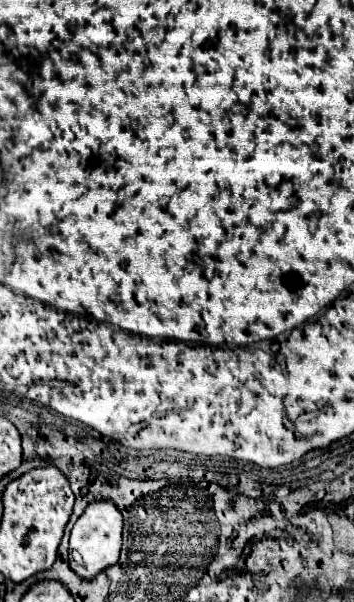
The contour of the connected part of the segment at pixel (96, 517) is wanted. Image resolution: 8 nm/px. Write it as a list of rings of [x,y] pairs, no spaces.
[[[109,501],[89,503],[85,513],[77,519],[77,523],[71,531],[71,539],[69,539],[69,567],[71,567],[71,571],[77,573],[81,579],[91,581],[105,569],[113,567],[119,561],[121,527],[123,527],[123,517],[113,503],[109,503]]]

